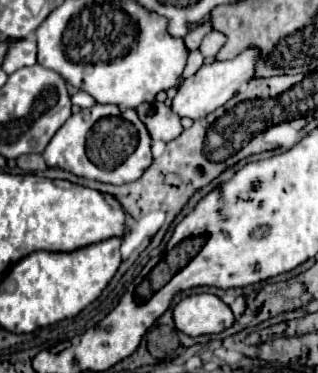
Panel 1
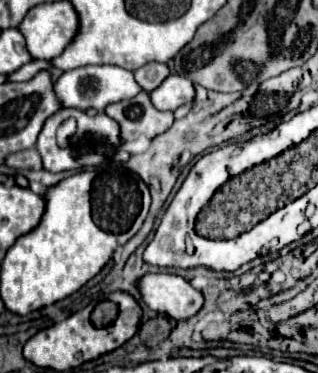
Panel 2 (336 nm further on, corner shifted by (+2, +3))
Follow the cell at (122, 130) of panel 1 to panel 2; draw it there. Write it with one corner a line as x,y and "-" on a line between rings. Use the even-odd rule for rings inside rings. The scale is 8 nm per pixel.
60,108
56,114
52,114
46,122
44,128
40,130
36,148
42,156
44,168
48,172
64,172
64,170
80,170
80,168
88,168
88,166
100,166
102,162
126,162
128,160
128,152
122,150
122,142
120,142
120,132
116,122
112,122
112,118
108,118
106,114
96,114
96,116
88,116
86,112
78,110
78,108
-
68,116
78,118
78,132
76,138
72,142
70,148
60,148
56,144
56,130
60,126
60,122

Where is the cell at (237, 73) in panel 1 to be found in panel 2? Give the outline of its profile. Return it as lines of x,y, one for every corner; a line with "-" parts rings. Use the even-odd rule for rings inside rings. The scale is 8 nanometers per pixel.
168,76
158,88
150,92
150,102
158,110
176,110
182,104
192,104
194,84
184,76

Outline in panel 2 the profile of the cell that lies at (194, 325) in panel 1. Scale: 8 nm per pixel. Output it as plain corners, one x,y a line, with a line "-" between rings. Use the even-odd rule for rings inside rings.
148,272
136,282
136,286
150,310
166,314
174,320
186,320
194,316
204,304
204,296
192,288
188,280
176,274

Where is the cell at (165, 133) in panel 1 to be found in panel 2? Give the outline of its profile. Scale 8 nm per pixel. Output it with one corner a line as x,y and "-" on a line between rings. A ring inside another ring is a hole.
140,92
138,96
124,102
116,102
104,112
118,122
122,142
136,140
140,136
154,138
166,132
174,122
172,112
160,112
152,106
152,102
148,102
146,92

